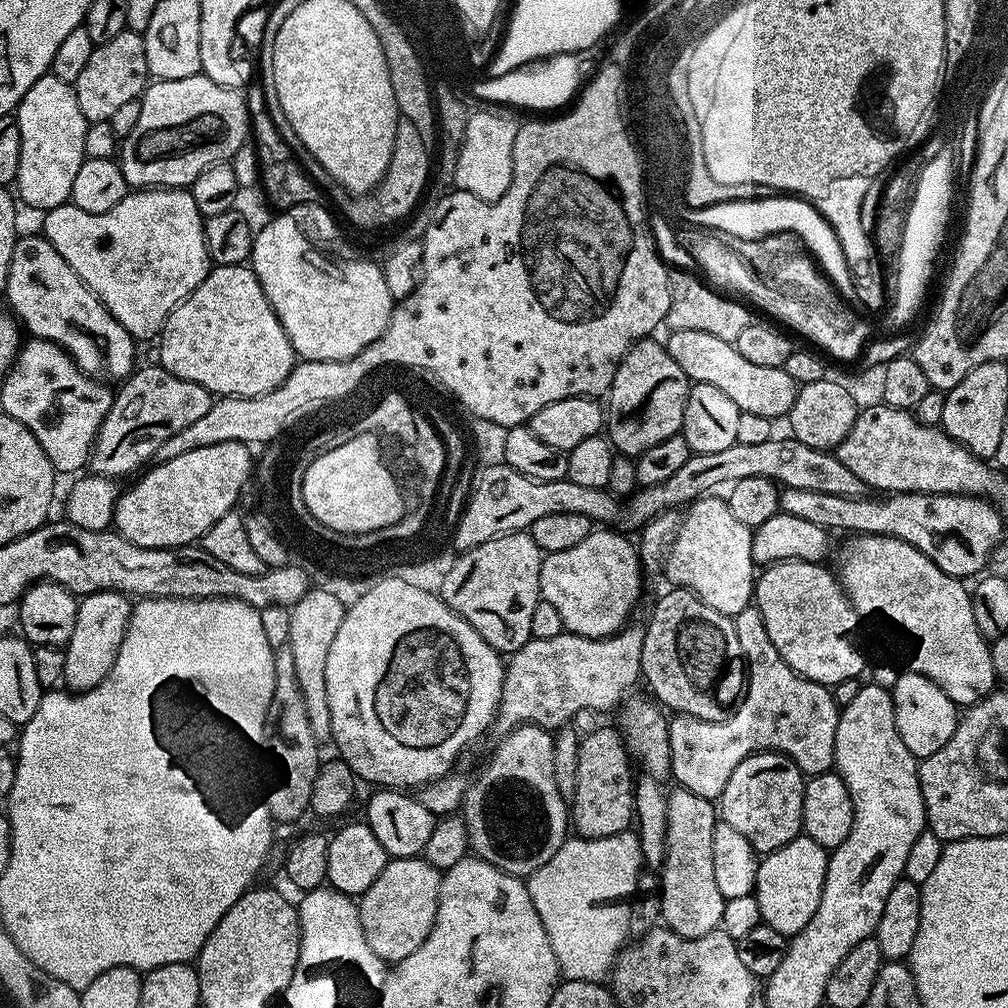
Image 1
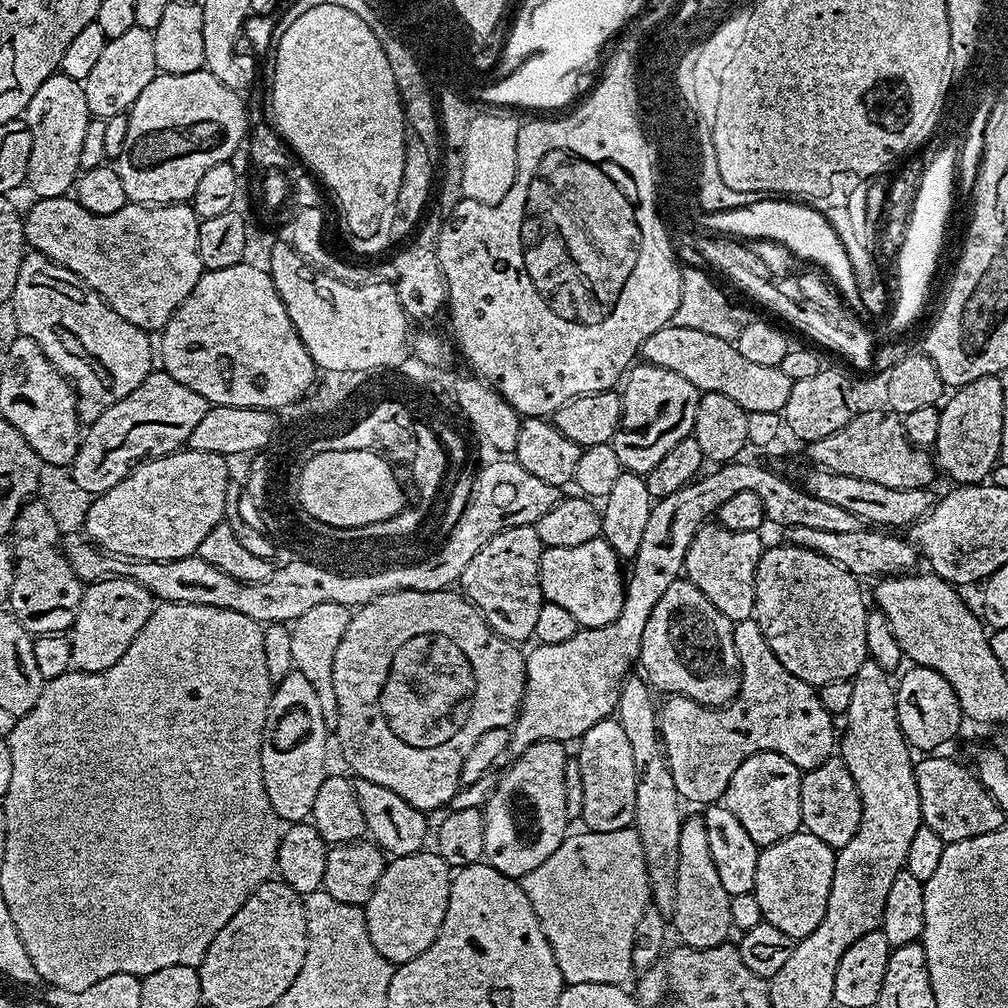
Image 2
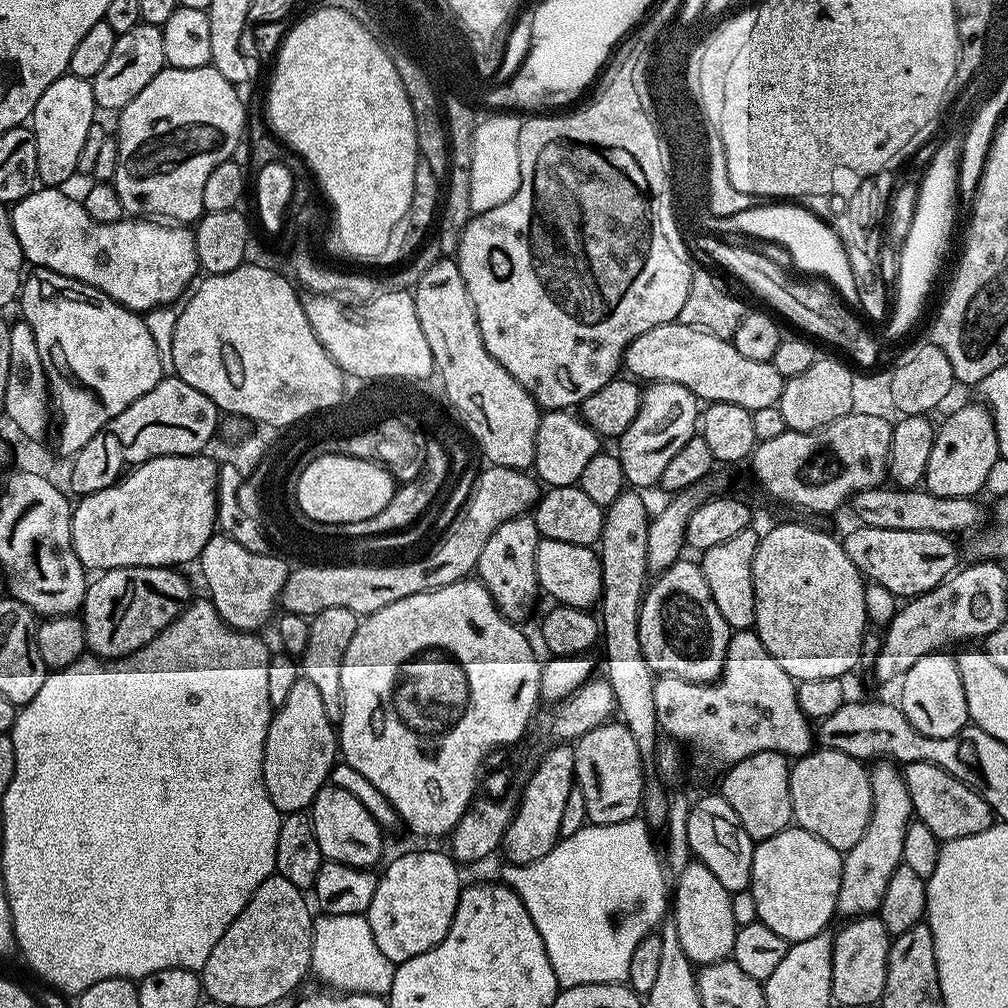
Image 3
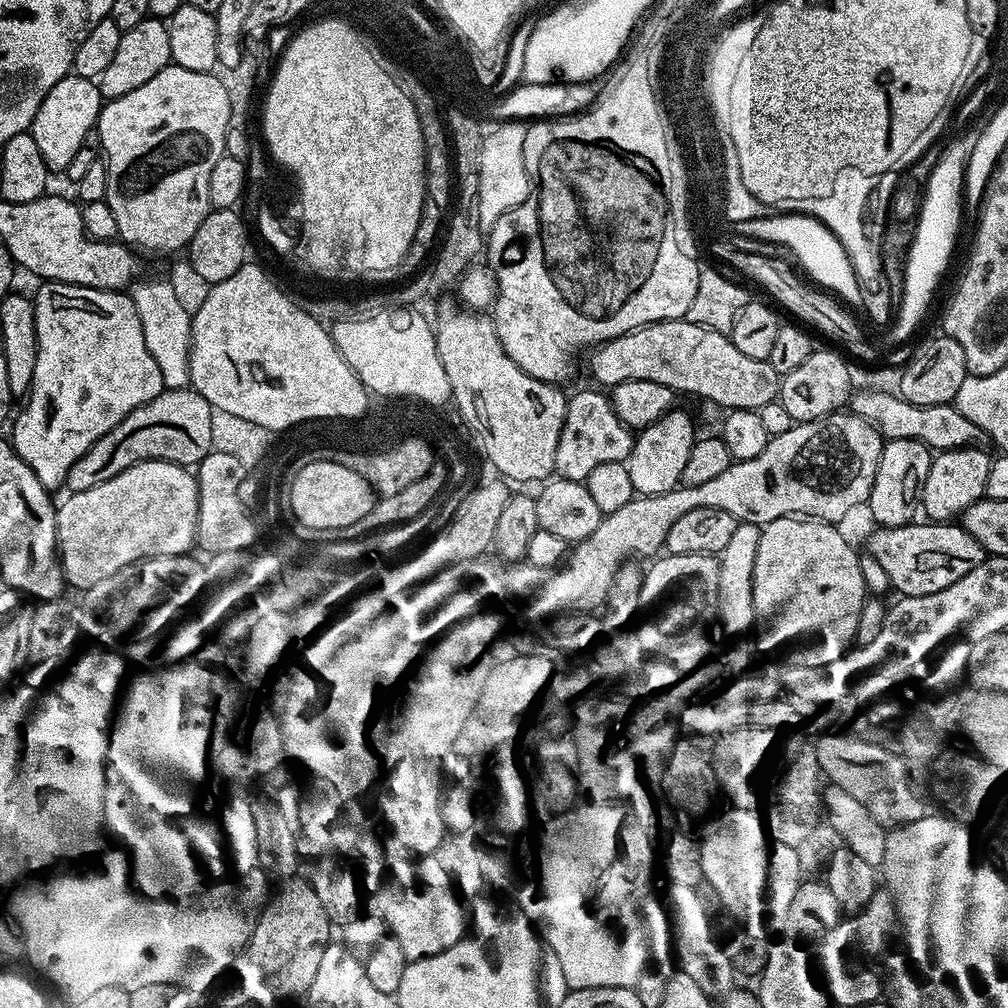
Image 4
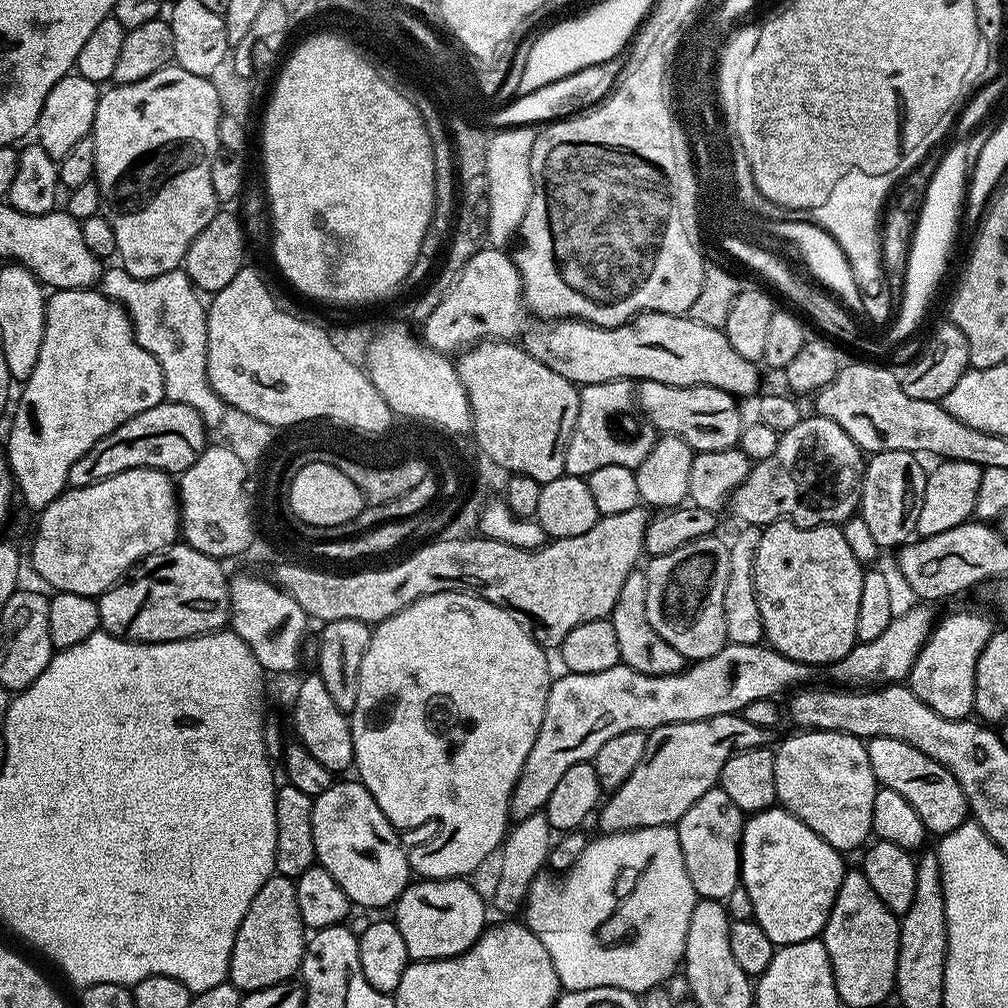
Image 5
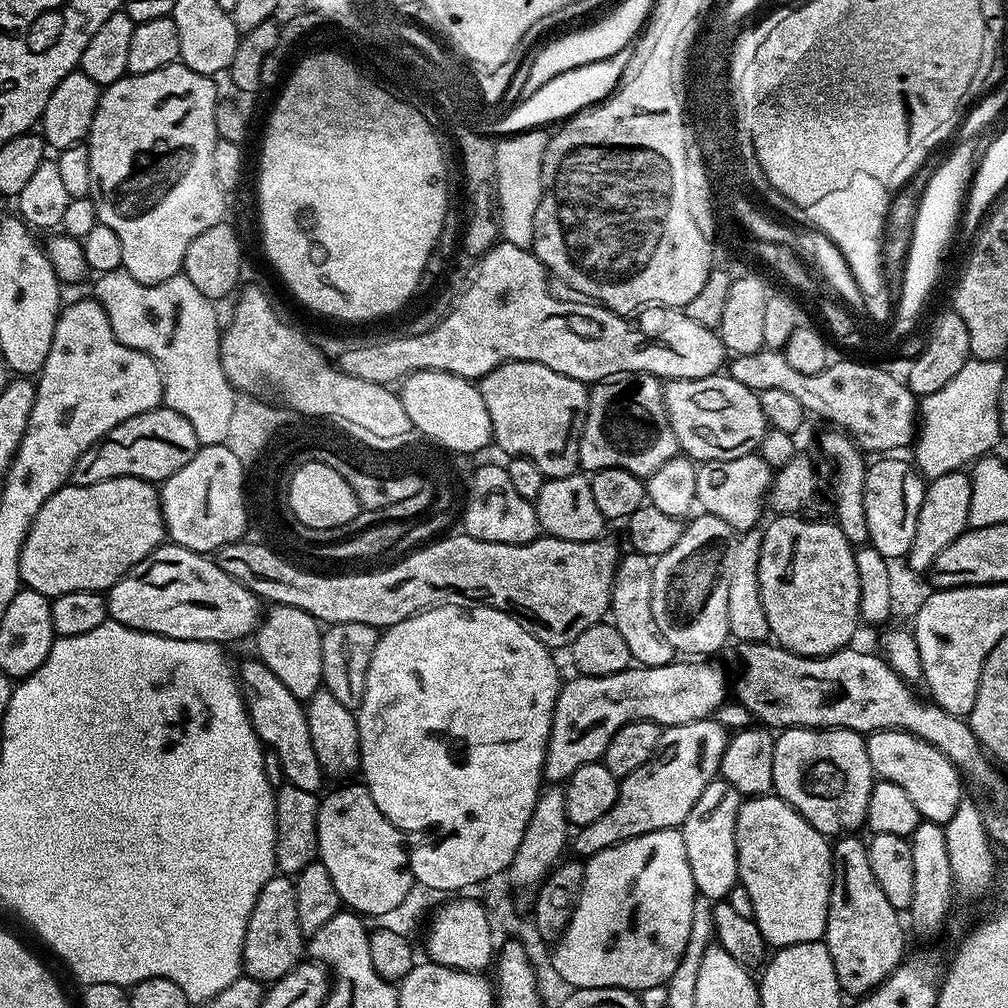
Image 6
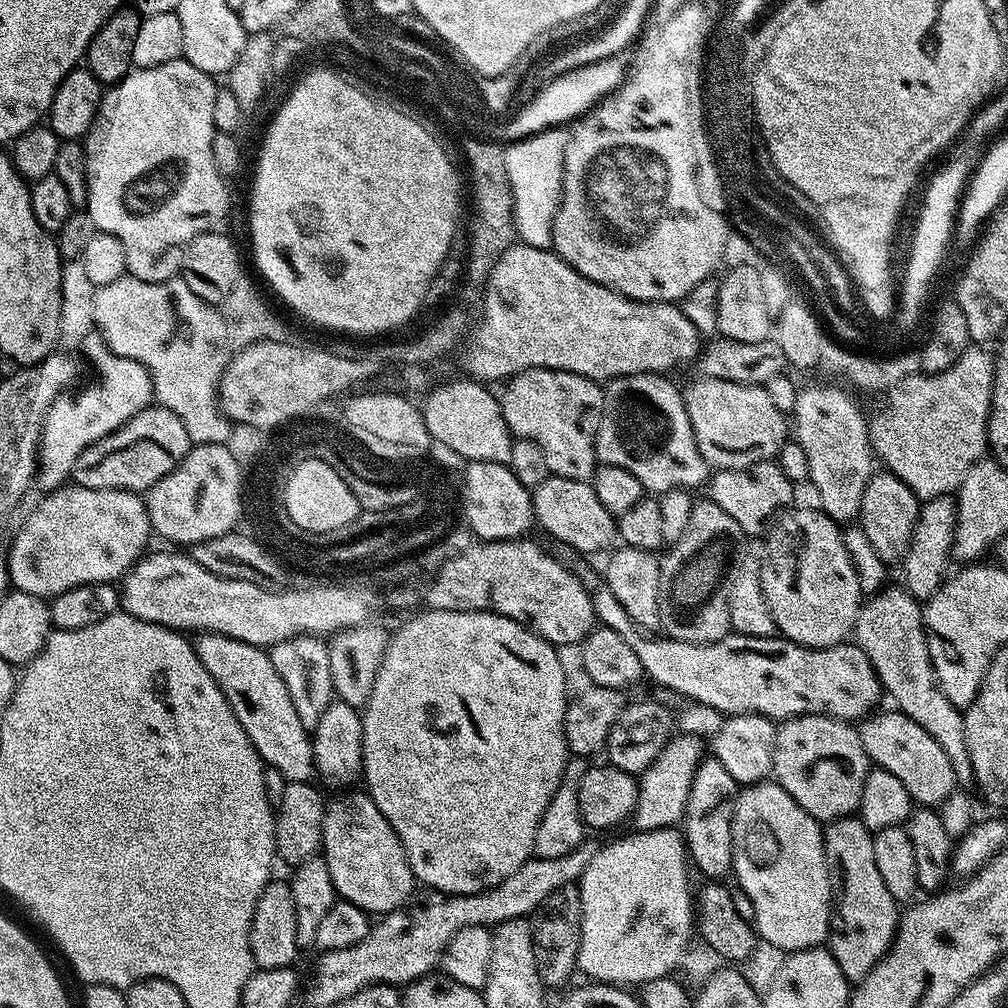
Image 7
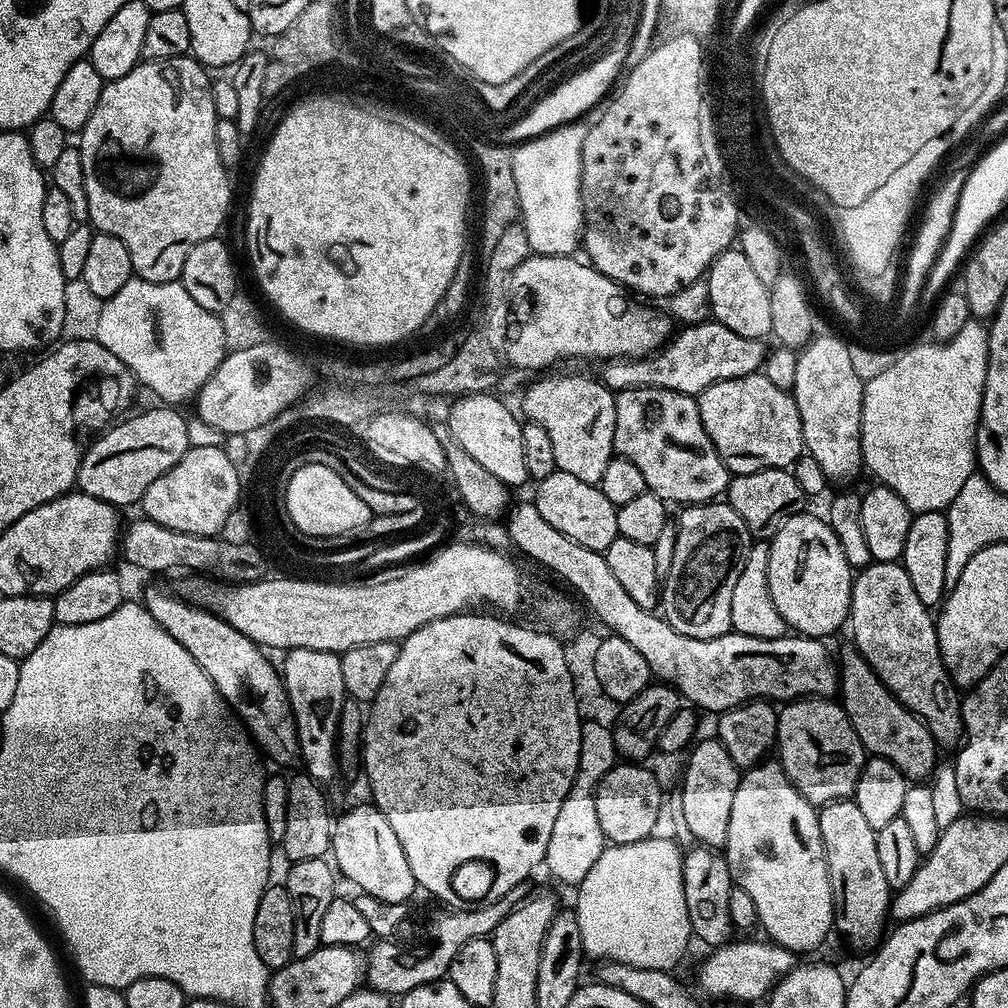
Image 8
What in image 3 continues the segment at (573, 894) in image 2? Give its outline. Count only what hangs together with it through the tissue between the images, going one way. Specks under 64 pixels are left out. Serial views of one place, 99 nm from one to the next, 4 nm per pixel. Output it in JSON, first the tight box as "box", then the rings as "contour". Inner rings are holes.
{"box":[503,818,670,989],"contour":[[[643,818],[617,824],[585,823],[578,834],[557,840],[550,854],[538,858],[538,862],[505,863],[503,883],[522,898],[534,926],[538,926],[538,934],[542,934],[550,966],[561,989],[627,981],[634,946],[638,946],[642,938],[653,935],[665,919],[670,884],[664,881],[664,864],[648,831],[650,825]]]}

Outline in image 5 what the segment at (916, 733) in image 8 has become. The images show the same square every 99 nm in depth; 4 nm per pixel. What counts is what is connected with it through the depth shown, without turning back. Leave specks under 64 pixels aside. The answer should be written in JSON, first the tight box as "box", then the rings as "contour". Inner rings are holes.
{"box":[867,736,970,834],"contour":[[[874,736],[867,741],[870,766],[876,775],[877,785],[894,790],[910,802],[929,833],[943,834],[962,826],[970,816],[968,799],[962,794],[962,786],[937,762],[922,754],[905,740]]]}

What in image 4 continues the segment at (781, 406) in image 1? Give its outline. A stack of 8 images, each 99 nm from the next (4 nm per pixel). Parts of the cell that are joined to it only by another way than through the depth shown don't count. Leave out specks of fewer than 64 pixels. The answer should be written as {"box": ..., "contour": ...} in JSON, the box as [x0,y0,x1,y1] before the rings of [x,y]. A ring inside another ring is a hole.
{"box":[592,318,781,412],"contour":[[[687,318],[647,324],[645,328],[637,328],[635,332],[627,332],[624,336],[606,341],[592,354],[592,376],[598,383],[608,384],[607,386],[615,386],[627,380],[658,382],[671,388],[673,393],[689,392],[692,396],[701,396],[702,399],[724,408],[723,410],[737,408],[751,412],[766,406],[766,402],[777,399],[780,395],[781,373],[776,372],[768,360],[742,354],[742,350],[738,350],[738,346],[734,346],[732,339],[725,333],[694,326]]]}

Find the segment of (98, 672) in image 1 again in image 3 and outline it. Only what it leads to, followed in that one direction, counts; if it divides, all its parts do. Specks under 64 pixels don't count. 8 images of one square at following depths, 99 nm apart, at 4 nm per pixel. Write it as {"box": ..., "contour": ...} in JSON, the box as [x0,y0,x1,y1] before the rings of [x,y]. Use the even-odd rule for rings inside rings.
{"box":[82,568,193,662],"contour":[[[112,568],[101,572],[88,585],[82,605],[82,619],[86,630],[87,651],[104,662],[115,662],[125,656],[133,656],[140,648],[145,648],[151,640],[168,624],[180,618],[185,608],[193,603],[192,588],[183,576],[183,571],[170,568]]]}

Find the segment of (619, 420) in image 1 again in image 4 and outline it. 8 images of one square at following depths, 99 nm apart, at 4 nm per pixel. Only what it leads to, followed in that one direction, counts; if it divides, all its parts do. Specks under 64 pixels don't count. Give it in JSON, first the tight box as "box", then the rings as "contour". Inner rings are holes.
{"box":[626,410,698,496],"contour":[[[679,410],[666,412],[650,426],[639,429],[626,461],[633,493],[653,496],[666,494],[671,488],[677,487],[682,478],[682,470],[690,459],[690,450],[695,446],[697,439],[698,433],[691,418]]]}

